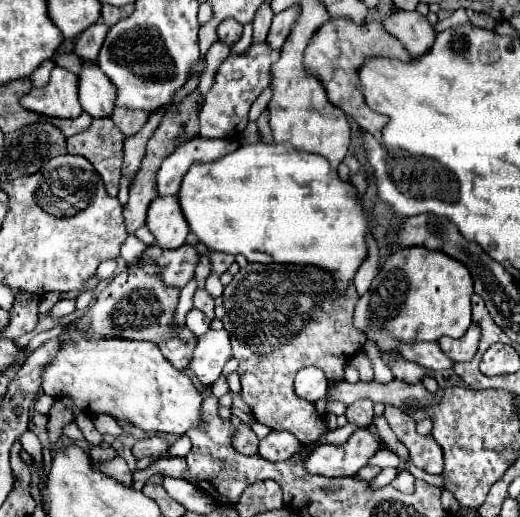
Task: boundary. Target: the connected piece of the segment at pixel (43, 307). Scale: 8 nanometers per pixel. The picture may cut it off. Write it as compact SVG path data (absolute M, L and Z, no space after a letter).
M51 292L51 294L45 294L43 298L41 298L41 302L39 302L39 314L43 316L43 314L47 314L51 308L53 308L53 304L55 302L59 302L61 300L61 296L59 294L55 294L55 292Z

